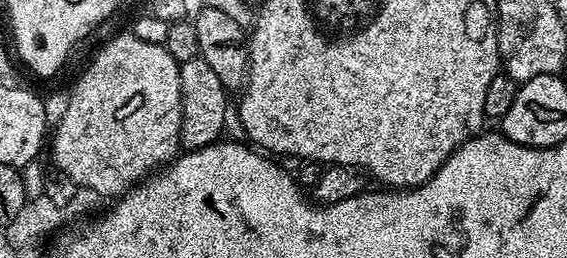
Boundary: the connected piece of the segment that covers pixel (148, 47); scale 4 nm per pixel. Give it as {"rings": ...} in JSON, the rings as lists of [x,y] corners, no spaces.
{"rings":[[[132,32],[117,34],[93,59],[89,62],[89,67],[77,78],[77,83],[73,86],[73,91],[69,94],[69,103],[65,106],[65,111],[61,114],[61,119],[57,122],[57,127],[51,130],[51,146],[53,142],[53,162],[60,173],[71,176],[71,180],[82,191],[94,190],[97,194],[113,194],[120,196],[126,194],[128,190],[136,186],[139,180],[144,180],[154,173],[158,168],[164,167],[173,161],[179,153],[181,146],[181,85],[179,84],[179,72],[181,71],[178,62],[173,59],[171,52],[163,44],[147,44],[147,40],[139,40]]]}

